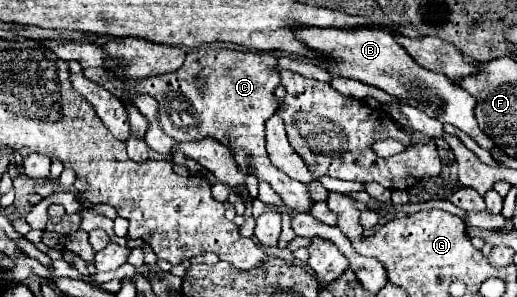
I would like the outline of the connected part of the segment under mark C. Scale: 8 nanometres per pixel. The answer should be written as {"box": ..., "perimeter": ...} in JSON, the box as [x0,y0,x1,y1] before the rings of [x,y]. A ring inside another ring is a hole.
{"box":[45,41,313,213],"perimeter":[[[45,41],[45,45],[65,61],[79,61],[83,73],[91,81],[103,85],[107,91],[111,91],[113,95],[117,95],[117,99],[125,103],[133,103],[133,97],[137,93],[155,97],[159,103],[157,121],[161,129],[175,141],[201,141],[201,137],[217,137],[217,141],[221,141],[221,145],[229,145],[231,151],[245,151],[251,157],[249,165],[255,169],[257,179],[269,183],[287,207],[299,209],[301,213],[309,213],[313,203],[307,195],[307,187],[275,169],[265,151],[265,121],[279,107],[279,101],[273,93],[279,85],[275,55],[203,45],[187,51],[187,59],[181,69],[165,75],[137,79],[131,89],[125,89],[125,81],[117,79],[119,63],[109,69],[109,55],[103,53],[99,45],[87,41],[65,45],[59,41]]]}

